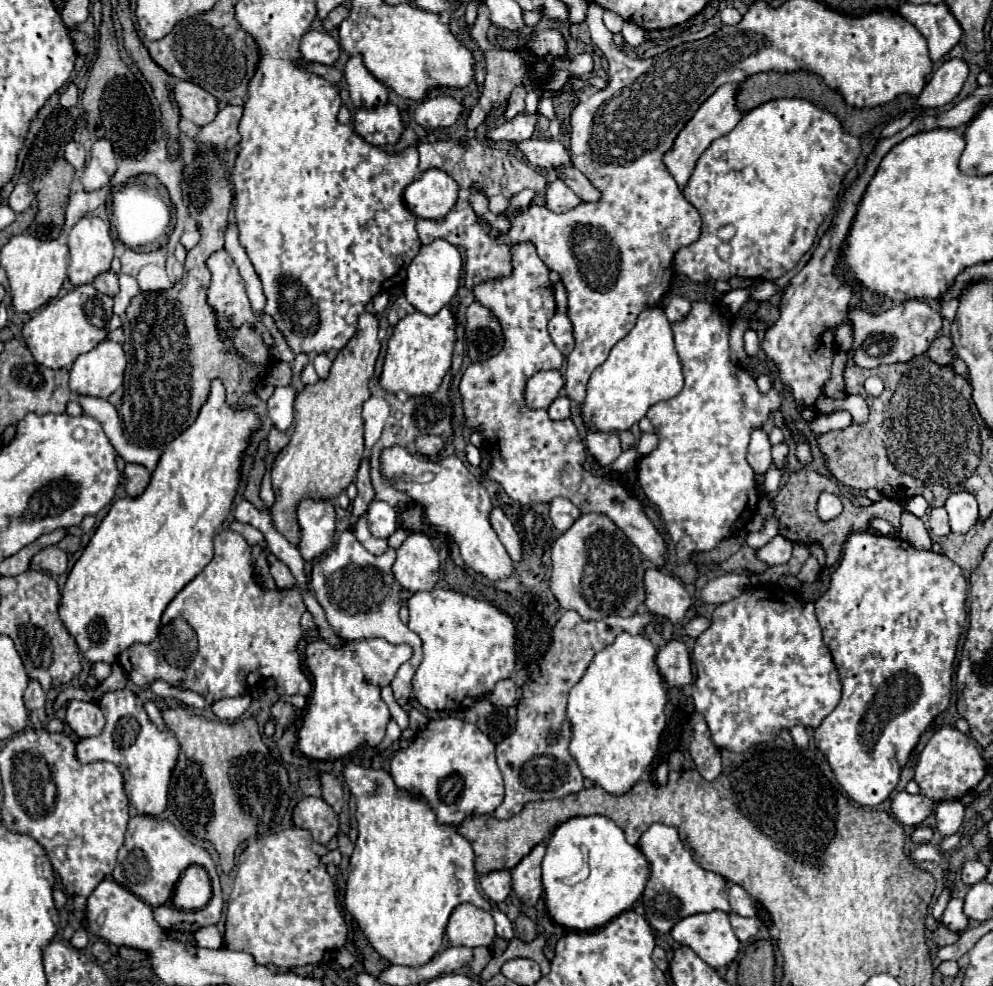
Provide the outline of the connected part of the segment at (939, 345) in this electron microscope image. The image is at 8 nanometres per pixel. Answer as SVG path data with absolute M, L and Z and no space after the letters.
M938 336L928 348L928 356L940 366L950 366L952 364L952 340L946 336Z

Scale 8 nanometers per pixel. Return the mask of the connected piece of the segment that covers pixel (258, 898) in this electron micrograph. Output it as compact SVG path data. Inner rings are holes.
M292 826L288 830L272 832L268 836L252 840L238 858L238 874L234 890L226 906L224 924L226 948L246 952L254 956L256 964L276 970L290 970L294 966L306 966L322 960L326 950L340 950L348 942L348 926L336 904L336 886L320 862L320 856L310 850L310 832L306 828Z

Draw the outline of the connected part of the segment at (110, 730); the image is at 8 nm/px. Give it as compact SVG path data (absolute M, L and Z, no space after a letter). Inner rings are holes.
M128 688L104 694L98 706L106 716L106 728L98 738L96 736L84 738L76 744L78 758L82 762L96 762L96 760L114 762L124 776L124 790L128 794L130 804L138 810L138 814L150 814L150 816L162 814L166 810L170 774L180 750L176 736L170 730L158 730L154 722L148 718L144 702Z

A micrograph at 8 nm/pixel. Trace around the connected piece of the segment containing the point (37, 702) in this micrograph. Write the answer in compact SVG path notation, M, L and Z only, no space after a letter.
M30 680L26 692L24 692L24 702L26 702L26 708L32 712L32 710L38 710L46 704L46 694L40 686L38 680Z

